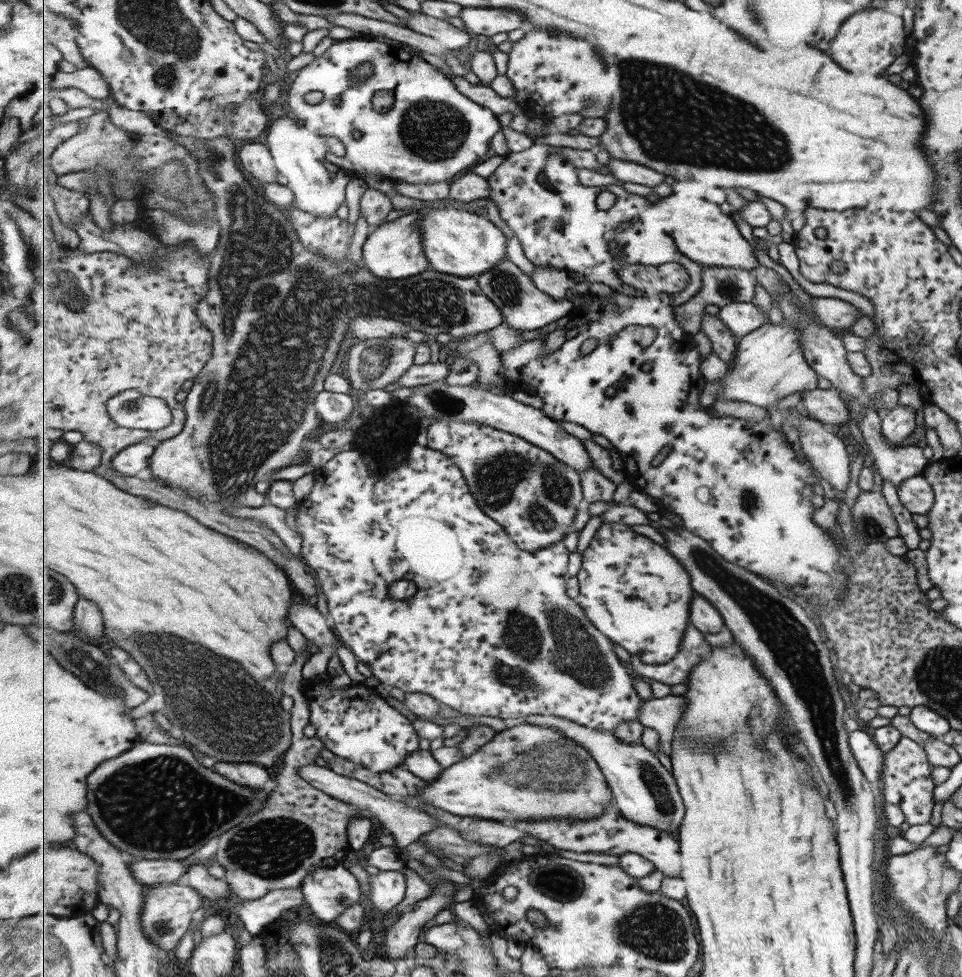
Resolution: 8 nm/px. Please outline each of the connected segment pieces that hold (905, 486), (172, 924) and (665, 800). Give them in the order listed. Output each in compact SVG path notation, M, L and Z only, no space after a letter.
M922 475L903 480L897 493L902 506L912 514L926 515L932 510L934 491Z
M183 882L163 884L147 890L145 909L142 915L146 934L164 950L174 950L191 931L204 906L204 895L193 886Z
M532 715L527 717L527 722L540 727L558 729L576 743L586 747L598 764L601 764L608 777L610 787L614 791L615 804L630 820L668 832L680 830L686 816L686 804L678 790L678 782L674 774L662 764L662 760L648 746L626 744L616 736L615 732L594 730L558 716Z

